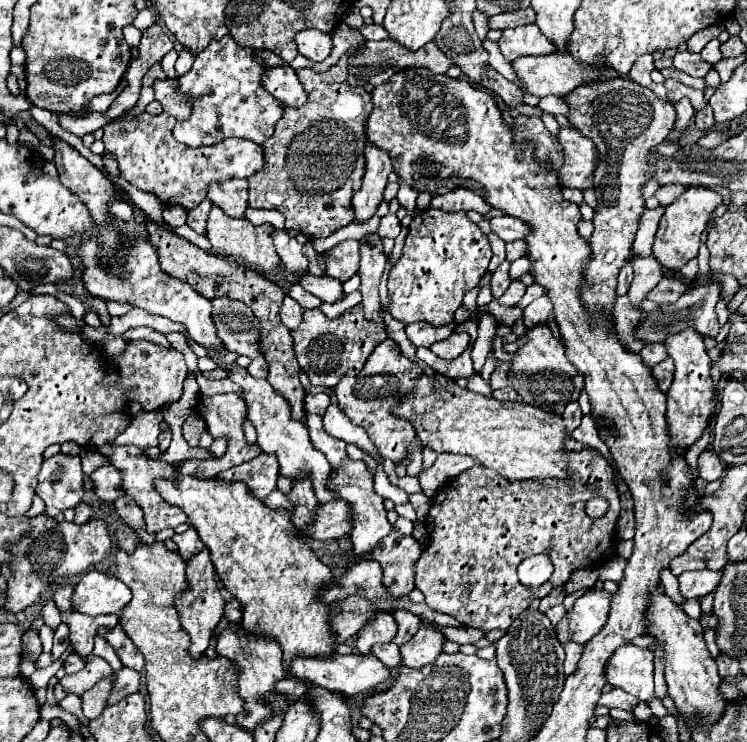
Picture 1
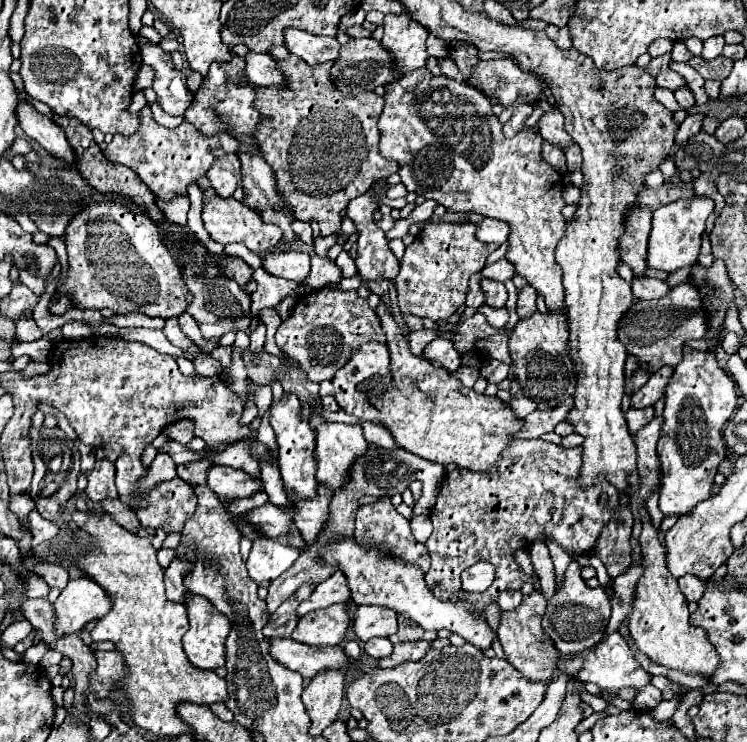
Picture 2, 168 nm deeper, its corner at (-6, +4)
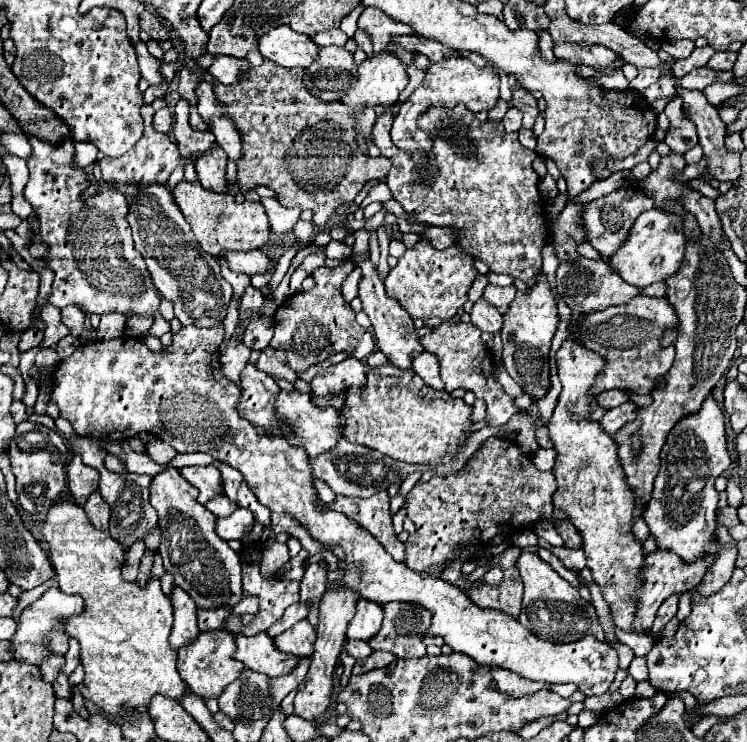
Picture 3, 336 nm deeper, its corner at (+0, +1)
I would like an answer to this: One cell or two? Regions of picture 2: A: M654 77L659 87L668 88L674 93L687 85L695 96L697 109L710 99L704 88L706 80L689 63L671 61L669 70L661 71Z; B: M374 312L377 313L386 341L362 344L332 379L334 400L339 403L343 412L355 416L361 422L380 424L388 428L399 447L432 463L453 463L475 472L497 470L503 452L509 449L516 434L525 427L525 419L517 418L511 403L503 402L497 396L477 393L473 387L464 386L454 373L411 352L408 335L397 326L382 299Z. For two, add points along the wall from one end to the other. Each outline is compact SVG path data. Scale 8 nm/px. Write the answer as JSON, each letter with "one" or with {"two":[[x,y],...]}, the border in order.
{"A":{"two":[[670,69],[672,68],[682,75],[686,84]]},"B":{"two":[[386,341],[392,379],[388,388],[381,395],[370,401],[378,410],[380,423]]}}

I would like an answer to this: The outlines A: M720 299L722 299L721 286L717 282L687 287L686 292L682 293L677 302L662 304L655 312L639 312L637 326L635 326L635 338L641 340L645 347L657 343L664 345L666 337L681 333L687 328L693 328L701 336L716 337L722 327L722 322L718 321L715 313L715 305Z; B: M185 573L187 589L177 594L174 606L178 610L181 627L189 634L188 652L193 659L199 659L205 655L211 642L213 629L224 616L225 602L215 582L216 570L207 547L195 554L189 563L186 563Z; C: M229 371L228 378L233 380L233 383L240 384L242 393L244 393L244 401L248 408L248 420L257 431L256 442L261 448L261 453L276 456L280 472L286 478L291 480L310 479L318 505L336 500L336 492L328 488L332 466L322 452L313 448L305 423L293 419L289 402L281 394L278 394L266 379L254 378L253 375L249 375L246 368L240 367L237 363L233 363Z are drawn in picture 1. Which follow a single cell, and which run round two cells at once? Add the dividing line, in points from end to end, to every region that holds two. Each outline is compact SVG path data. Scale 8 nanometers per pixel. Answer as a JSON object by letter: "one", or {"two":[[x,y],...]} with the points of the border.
{"A":"one","B":"one","C":"one"}

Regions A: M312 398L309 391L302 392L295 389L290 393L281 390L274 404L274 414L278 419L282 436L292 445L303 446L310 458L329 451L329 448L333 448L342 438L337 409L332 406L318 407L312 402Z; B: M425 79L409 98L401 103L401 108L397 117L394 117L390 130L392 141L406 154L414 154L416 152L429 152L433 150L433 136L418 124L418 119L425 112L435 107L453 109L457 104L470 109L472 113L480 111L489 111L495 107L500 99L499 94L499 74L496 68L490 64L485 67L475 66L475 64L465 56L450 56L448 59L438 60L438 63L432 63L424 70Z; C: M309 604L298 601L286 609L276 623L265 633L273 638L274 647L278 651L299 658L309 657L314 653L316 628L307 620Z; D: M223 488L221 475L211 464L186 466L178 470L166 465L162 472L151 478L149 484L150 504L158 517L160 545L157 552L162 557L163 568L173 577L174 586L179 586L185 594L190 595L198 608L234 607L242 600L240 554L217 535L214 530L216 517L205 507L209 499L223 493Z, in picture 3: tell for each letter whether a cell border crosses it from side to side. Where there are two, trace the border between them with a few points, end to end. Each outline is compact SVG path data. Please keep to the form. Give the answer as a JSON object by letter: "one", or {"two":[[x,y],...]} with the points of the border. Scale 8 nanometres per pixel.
{"A":"one","B":"one","C":{"two":[[306,618],[283,630],[273,638]]},"D":{"two":[[178,469],[179,474],[197,490],[196,499],[204,505]]}}

